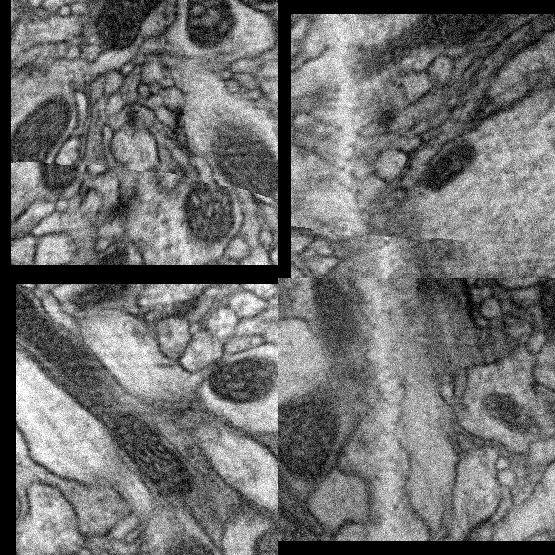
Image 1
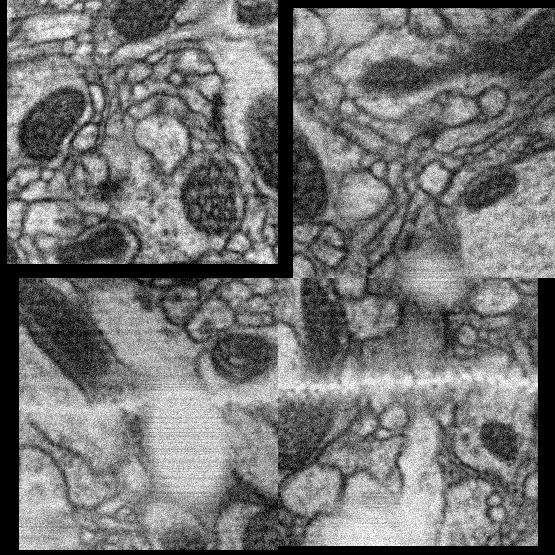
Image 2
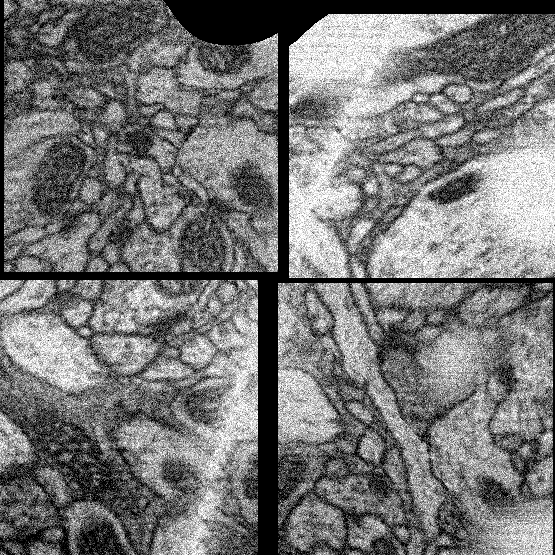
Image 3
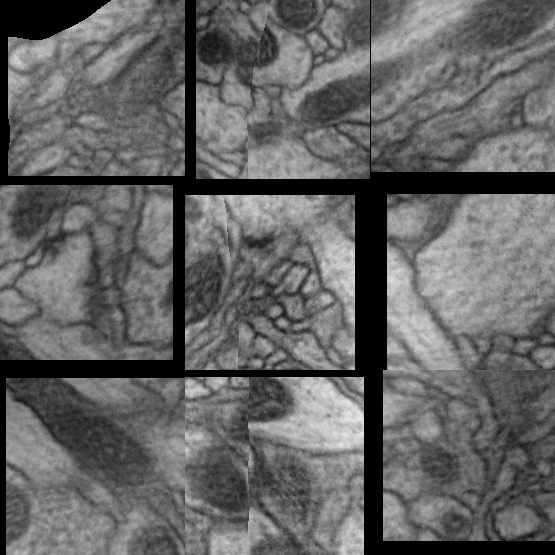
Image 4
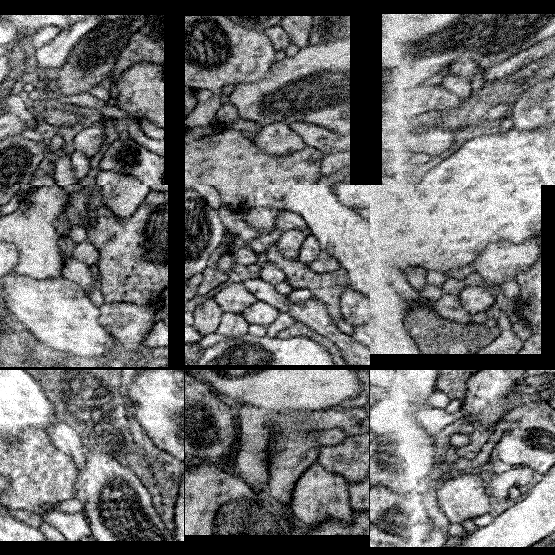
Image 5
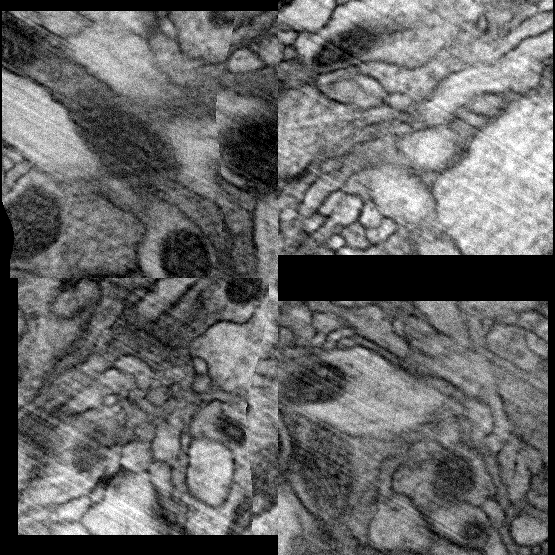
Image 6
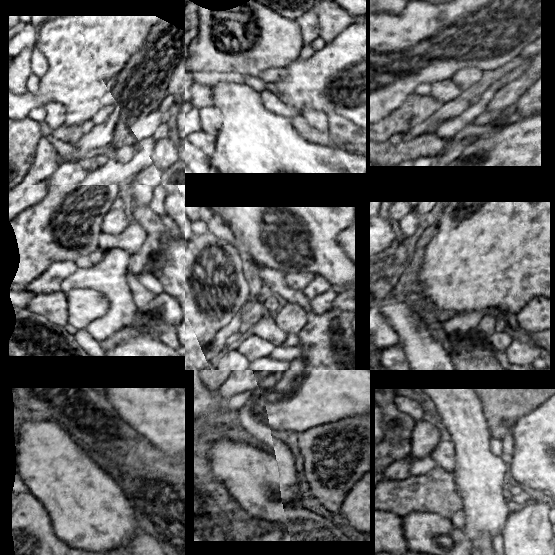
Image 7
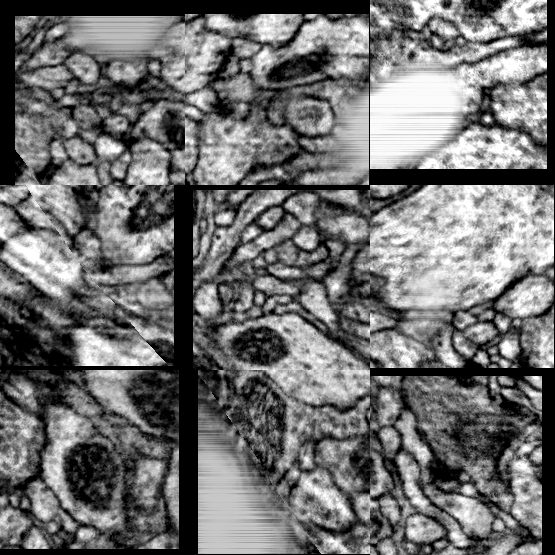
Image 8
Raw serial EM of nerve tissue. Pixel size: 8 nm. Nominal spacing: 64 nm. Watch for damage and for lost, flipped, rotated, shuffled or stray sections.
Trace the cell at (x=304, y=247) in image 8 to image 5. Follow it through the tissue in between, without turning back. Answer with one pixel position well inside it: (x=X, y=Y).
(x=310, y=250)

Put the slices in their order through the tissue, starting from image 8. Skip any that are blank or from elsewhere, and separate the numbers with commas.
8, 6, 4, 5, 3, 7, 1, 2

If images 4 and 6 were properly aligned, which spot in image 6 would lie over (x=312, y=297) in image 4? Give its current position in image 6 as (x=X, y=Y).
(x=373, y=225)

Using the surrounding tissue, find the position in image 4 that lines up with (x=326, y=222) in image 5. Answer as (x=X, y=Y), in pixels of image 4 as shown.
(x=330, y=255)

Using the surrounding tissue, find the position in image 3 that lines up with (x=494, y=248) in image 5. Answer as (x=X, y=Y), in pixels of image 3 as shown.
(x=489, y=291)

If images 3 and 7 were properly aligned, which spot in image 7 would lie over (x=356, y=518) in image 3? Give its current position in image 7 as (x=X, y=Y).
(x=416, y=523)

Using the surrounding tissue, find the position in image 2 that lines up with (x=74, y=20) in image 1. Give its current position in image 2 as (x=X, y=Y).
(x=87, y=17)

